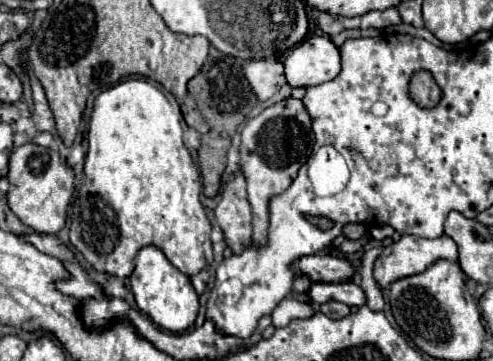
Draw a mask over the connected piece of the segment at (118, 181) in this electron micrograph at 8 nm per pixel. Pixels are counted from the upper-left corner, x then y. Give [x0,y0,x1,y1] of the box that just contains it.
[71,79,213,277]

